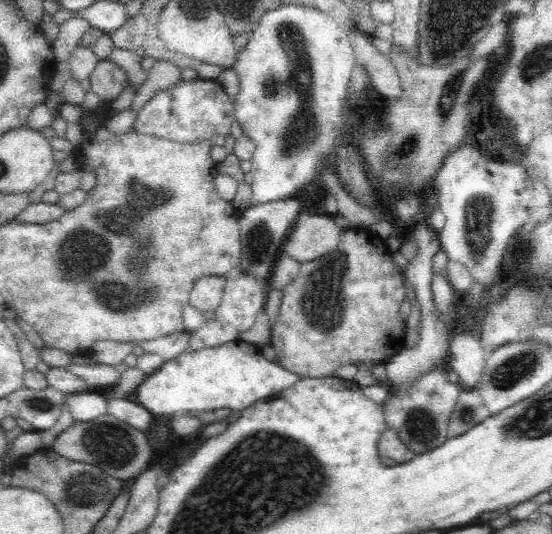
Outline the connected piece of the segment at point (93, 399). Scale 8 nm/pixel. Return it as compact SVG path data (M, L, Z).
M101 390L75 392L64 397L66 397L66 406L75 421L87 422L107 413L106 400L101 395Z

